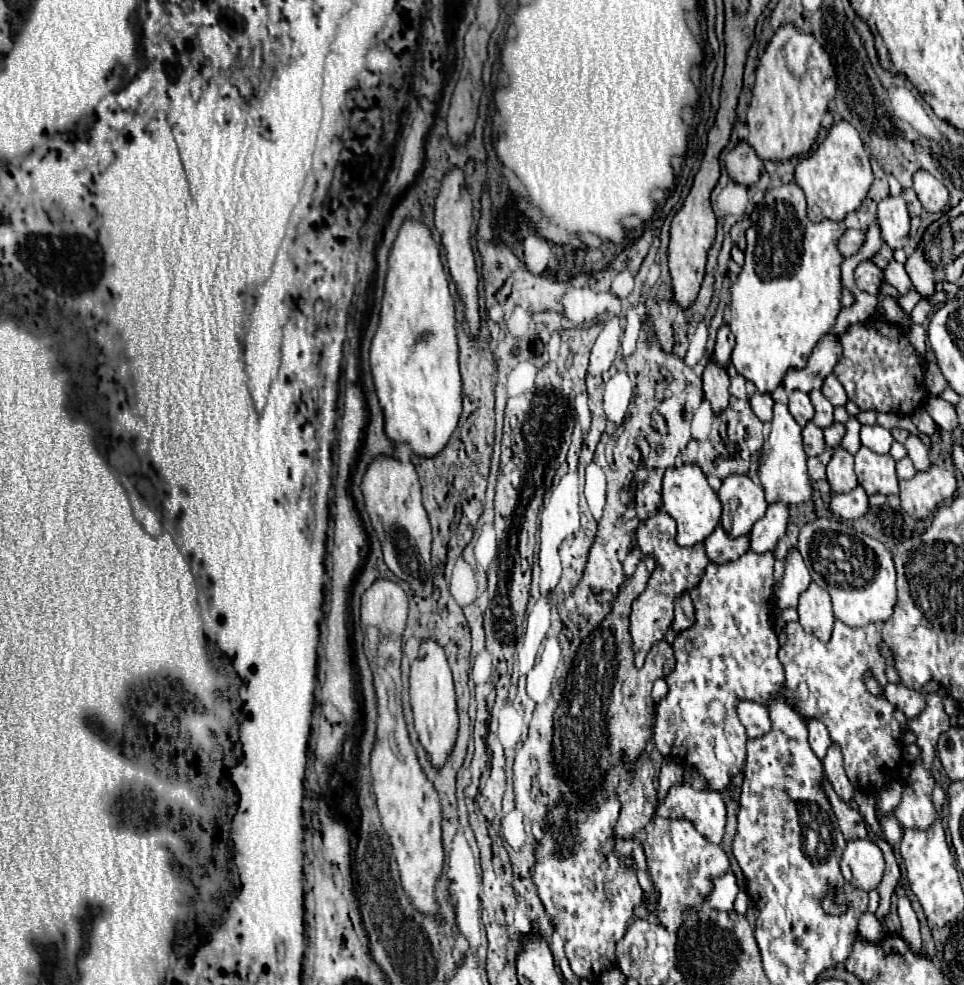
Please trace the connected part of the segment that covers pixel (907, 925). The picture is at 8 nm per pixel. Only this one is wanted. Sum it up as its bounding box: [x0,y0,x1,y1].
[897,884,921,954]

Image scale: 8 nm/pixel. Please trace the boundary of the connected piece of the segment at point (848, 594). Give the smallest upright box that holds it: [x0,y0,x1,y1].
[799,518,895,626]

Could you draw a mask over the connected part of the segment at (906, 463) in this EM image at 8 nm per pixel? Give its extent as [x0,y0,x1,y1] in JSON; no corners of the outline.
[897,458,915,480]

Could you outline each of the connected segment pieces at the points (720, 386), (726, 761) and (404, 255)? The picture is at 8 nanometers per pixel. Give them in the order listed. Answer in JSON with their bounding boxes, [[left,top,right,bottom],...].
[[703,360,729,414],[653,552,783,792],[371,218,461,456]]

